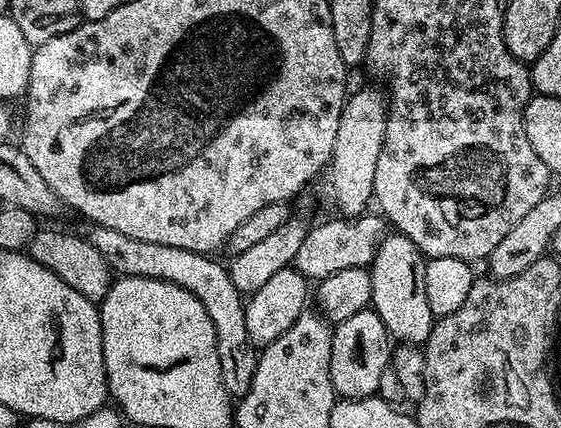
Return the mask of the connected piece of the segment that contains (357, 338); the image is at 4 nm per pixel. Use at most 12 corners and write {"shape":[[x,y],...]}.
{"shape":[[366,309],[333,327],[331,385],[376,396],[391,336]]}

